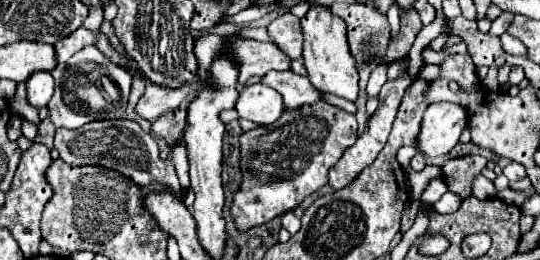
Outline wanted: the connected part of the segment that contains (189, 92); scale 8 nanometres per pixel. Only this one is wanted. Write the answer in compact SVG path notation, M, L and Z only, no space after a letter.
M199 79L197 83L185 85L181 89L167 89L167 87L159 87L155 83L147 83L145 93L141 95L141 99L135 105L135 113L147 121L153 121L155 117L179 107L179 103L183 99L187 99L191 103L203 85L205 85L205 79Z

